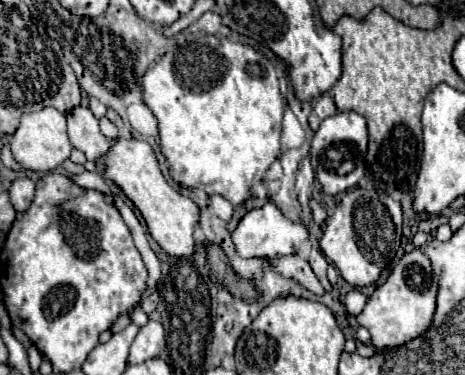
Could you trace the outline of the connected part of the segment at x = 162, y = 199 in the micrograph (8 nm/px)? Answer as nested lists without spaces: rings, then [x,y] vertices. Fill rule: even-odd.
[[[120,138],[116,144],[110,146],[110,152],[104,156],[104,164],[106,164],[106,176],[112,182],[116,182],[140,210],[142,218],[146,220],[148,232],[158,242],[158,246],[174,258],[194,256],[196,254],[194,228],[198,226],[200,220],[200,208],[194,200],[182,196],[166,182],[152,146],[144,140]]]

